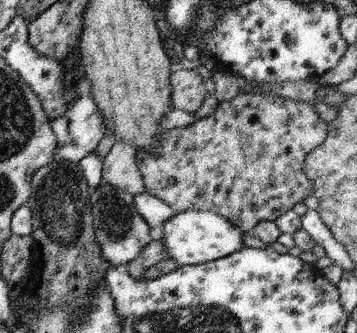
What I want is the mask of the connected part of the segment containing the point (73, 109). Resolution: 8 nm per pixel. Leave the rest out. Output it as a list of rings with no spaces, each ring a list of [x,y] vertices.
[[[90,93],[82,94],[76,99],[62,116],[51,121],[51,127],[58,137],[58,150],[55,151],[54,159],[56,161],[66,159],[75,163],[79,163],[85,156],[94,153],[106,132],[101,112]]]

